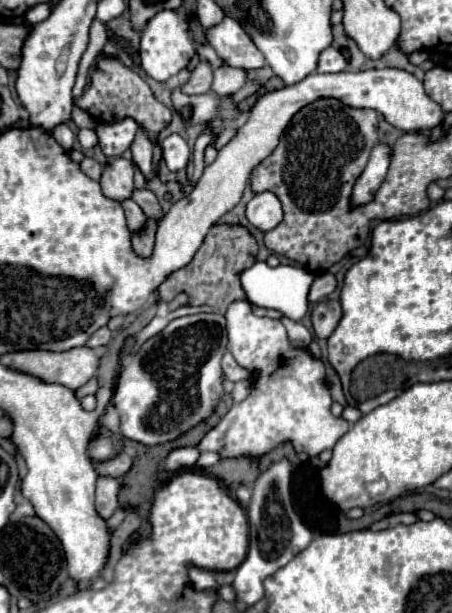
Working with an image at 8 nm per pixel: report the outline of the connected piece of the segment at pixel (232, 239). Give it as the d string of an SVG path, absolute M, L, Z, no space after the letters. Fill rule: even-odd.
M213 226L205 236L205 242L199 246L195 258L183 270L171 274L167 282L163 282L163 286L159 288L161 300L171 302L177 294L185 292L189 296L191 306L207 304L215 312L225 314L231 302L245 298L243 288L239 284L239 276L245 268L249 268L255 262L255 254L257 242L243 226Z

